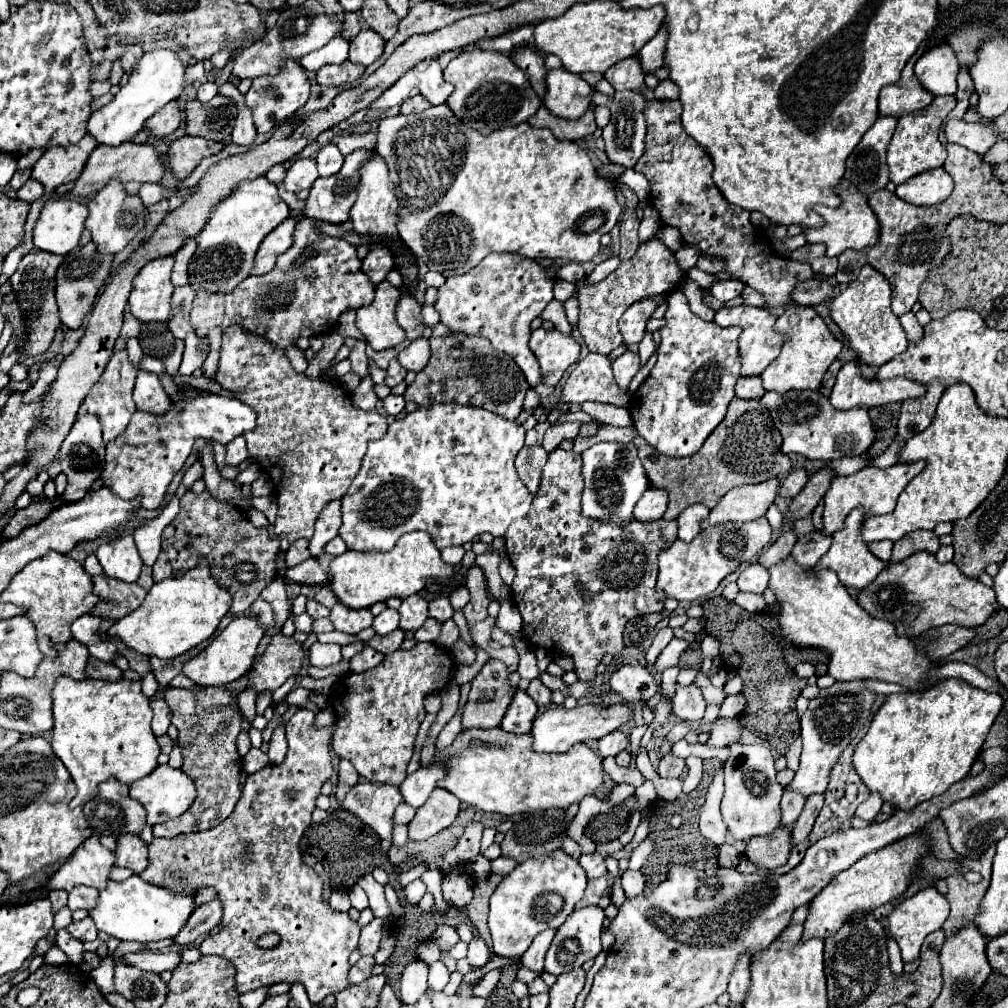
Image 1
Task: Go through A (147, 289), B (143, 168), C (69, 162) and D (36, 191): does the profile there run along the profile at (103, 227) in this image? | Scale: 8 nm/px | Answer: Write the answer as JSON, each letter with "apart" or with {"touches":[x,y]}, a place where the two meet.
{"A":"apart","B":{"touches":[120,184]},"C":"apart","D":"apart"}

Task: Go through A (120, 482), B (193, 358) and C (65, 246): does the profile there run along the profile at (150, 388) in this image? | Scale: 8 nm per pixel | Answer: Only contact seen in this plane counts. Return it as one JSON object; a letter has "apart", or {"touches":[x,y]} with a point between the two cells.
{"A":{"touches":[155,414]},"B":"apart","C":"apart"}

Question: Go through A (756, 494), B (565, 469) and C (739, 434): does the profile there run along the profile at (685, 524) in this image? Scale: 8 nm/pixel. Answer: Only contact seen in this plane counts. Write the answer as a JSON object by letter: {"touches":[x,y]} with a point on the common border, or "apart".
{"A":{"touches":[705,518]},"B":{"touches":[677,529]},"C":{"touches":[691,504]}}

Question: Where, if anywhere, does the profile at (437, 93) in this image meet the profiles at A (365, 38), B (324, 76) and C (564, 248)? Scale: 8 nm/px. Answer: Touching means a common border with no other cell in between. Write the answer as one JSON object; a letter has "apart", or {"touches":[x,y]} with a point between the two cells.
{"A":"apart","B":"apart","C":{"touches":[438,104]}}

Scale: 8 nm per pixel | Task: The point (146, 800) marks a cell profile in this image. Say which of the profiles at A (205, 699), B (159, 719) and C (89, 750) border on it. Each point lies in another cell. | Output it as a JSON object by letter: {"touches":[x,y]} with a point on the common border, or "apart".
{"A":{"touches":[190,805]},"B":"apart","C":{"touches":[145,776]}}

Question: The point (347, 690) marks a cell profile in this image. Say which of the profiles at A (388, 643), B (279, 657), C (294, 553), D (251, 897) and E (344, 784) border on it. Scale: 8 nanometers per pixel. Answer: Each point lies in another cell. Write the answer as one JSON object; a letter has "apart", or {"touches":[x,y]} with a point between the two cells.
{"A":{"touches":[392,651]},"B":"apart","C":"apart","D":{"touches":[331,736]},"E":{"touches":[353,767]}}

